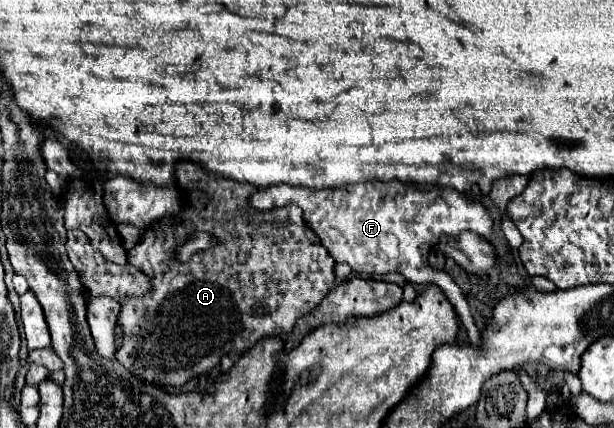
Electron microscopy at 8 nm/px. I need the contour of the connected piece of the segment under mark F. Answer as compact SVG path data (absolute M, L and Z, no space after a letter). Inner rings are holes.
M400 181L392 183L358 183L344 189L324 189L314 191L308 187L278 185L268 187L266 191L256 191L250 195L250 205L260 211L270 211L276 205L298 205L304 211L304 221L320 237L322 245L332 253L338 263L348 263L354 273L392 273L398 271L406 281L414 285L434 283L438 285L450 303L456 307L462 325L464 325L469 343L478 349L481 345L480 331L476 327L470 306L466 303L460 287L454 281L448 281L444 271L434 271L430 267L428 255L438 245L441 235L456 235L462 231L472 231L480 237L490 239L494 233L494 223L482 203L478 203L466 194L456 193L454 189L436 189L428 191L412 189Z

